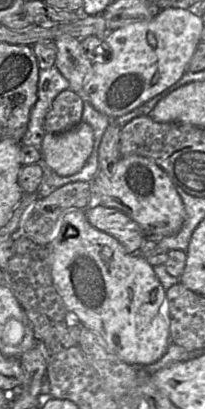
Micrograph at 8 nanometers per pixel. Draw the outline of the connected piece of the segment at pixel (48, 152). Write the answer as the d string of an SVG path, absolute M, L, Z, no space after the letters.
M82 121L65 132L46 132L41 144L42 159L58 175L70 176L84 167L93 146L93 129Z

